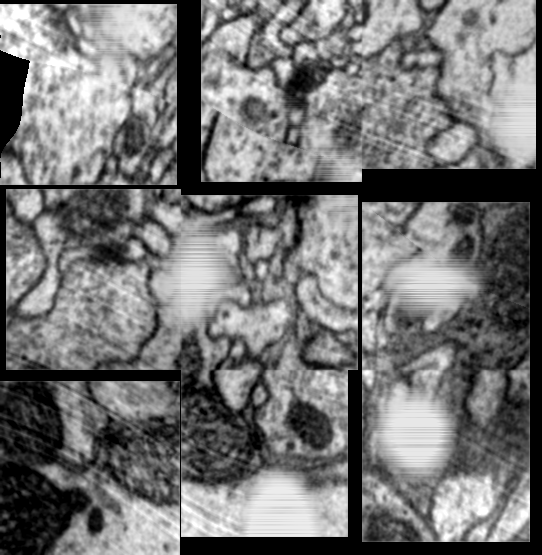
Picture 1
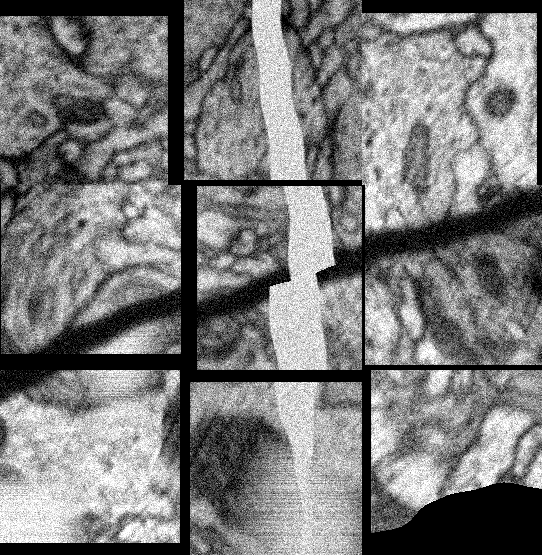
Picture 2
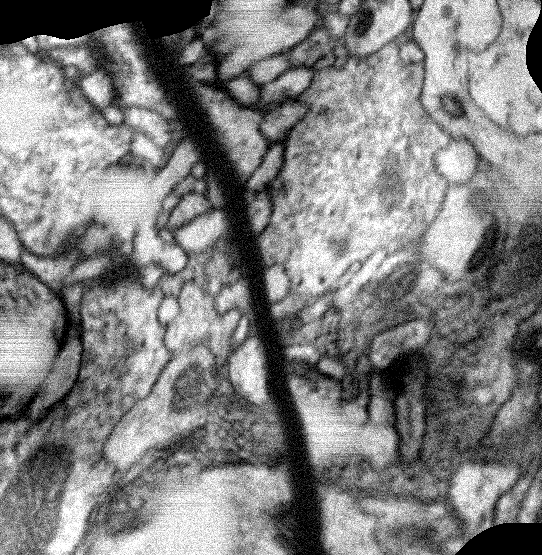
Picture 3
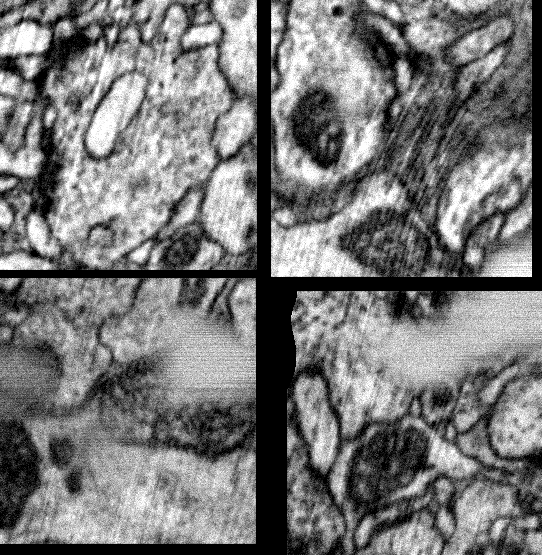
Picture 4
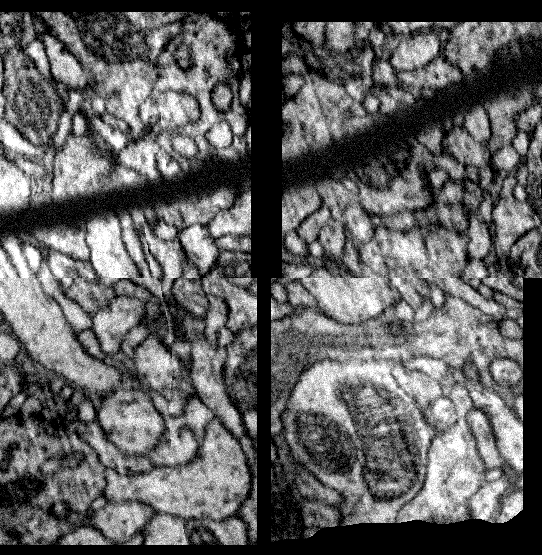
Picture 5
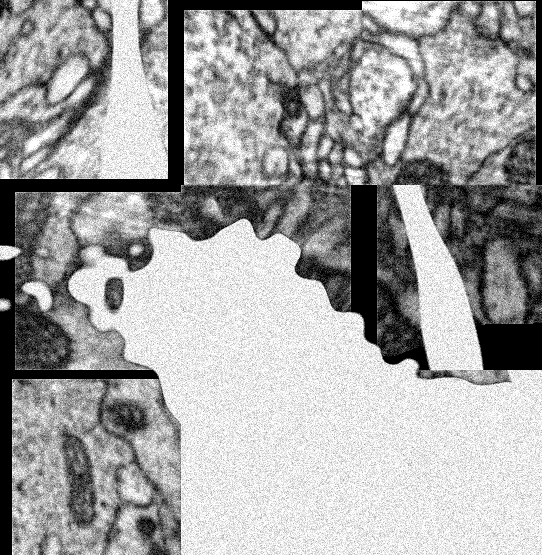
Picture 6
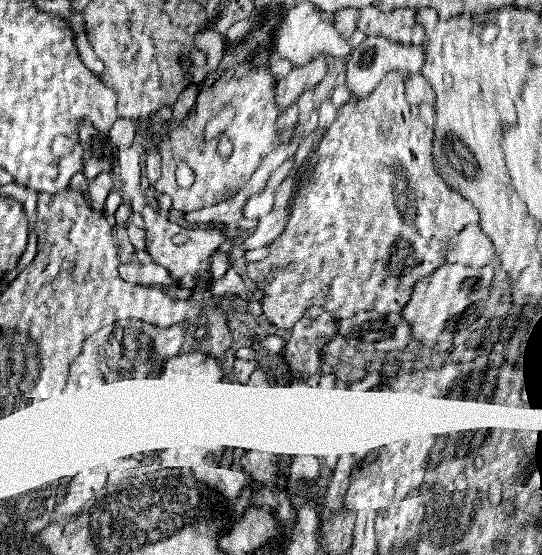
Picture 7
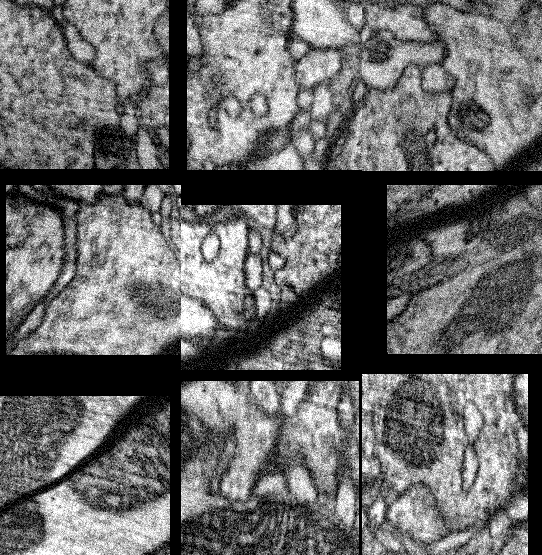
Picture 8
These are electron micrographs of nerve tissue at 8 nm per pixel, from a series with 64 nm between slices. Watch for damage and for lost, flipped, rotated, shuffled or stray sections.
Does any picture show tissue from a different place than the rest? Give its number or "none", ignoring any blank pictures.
5

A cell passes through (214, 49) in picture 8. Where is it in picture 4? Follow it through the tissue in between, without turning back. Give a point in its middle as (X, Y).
(520, 431)

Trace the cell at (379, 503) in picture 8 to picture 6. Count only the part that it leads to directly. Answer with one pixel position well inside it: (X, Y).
(458, 216)

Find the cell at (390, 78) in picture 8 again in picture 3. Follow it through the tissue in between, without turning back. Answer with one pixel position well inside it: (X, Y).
(375, 24)

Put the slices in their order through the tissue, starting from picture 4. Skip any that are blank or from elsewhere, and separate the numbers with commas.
4, 1, 3, 2, 6, 7, 8

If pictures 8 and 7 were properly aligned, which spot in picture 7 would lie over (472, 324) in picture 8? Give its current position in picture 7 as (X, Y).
(450, 449)

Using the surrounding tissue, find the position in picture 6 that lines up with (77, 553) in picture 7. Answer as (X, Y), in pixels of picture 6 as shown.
(79, 321)

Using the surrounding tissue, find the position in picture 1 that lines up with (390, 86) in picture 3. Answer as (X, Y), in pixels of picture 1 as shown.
(385, 84)

